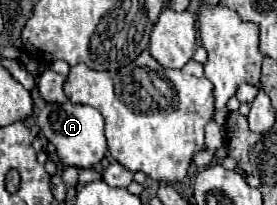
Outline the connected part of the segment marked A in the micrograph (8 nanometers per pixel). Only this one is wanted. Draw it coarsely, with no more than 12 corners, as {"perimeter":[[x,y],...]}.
{"perimeter":[[45,104],[37,124],[65,166],[93,168],[105,152],[93,106]]}

